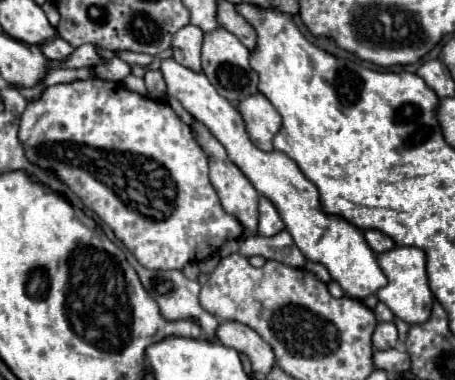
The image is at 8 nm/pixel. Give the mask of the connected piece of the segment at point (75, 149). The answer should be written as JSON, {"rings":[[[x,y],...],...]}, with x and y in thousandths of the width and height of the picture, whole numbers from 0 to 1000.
{"rings":[[[196,205],[108,226],[86,263],[59,274],[46,305],[42,368],[59,421],[95,447],[116,447],[319,705],[398,711],[415,689],[459,679],[495,632],[534,621],[530,589],[490,553],[459,479],[455,411],[420,337],[398,321],[367,268],[284,242],[266,216]]]}

